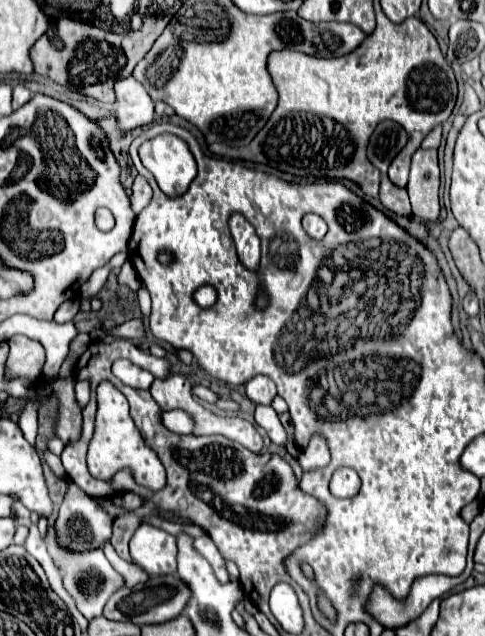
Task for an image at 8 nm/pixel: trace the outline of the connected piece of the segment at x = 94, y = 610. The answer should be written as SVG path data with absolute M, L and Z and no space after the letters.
M49 523L49 533L47 533L47 543L49 543L49 553L53 561L57 563L59 571L63 573L63 585L69 591L69 595L75 599L77 609L85 615L85 619L95 619L103 613L103 607L107 599L123 585L123 577L109 565L107 557L103 555L103 549L95 549L91 553L67 553L65 549L59 549L55 543L55 531L53 525Z

